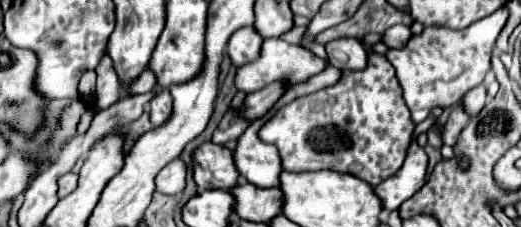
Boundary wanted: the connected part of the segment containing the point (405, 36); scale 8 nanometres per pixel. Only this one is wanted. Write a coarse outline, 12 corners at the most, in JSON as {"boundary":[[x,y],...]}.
{"boundary":[[396,25],[384,33],[384,43],[400,49],[412,37],[410,27]]}

